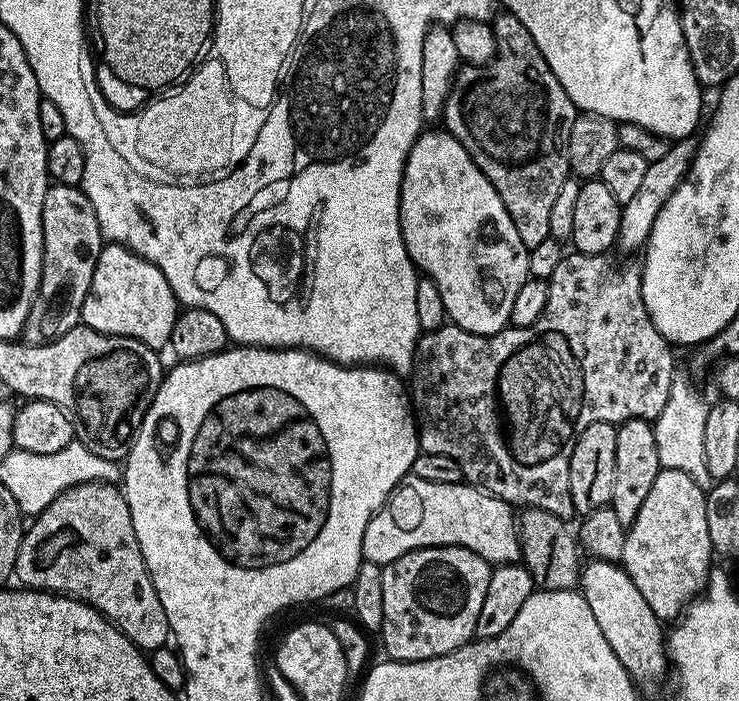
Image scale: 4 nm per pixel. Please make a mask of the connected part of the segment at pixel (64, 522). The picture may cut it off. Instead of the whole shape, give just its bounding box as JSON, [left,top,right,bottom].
[14,482,170,650]

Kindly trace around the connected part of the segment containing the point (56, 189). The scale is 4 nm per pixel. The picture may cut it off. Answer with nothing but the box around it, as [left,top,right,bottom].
[22,183,106,344]

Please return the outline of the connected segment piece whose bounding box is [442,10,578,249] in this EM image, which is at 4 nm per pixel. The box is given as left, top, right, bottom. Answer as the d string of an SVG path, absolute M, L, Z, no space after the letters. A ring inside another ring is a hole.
M507 10L501 11L495 17L494 29L495 59L487 66L464 66L456 72L445 98L442 123L454 139L462 142L466 154L474 158L478 170L490 178L514 222L514 230L518 230L518 238L522 238L524 245L532 249L550 239L550 210L558 199L562 182L570 179L570 126L574 126L578 109L566 90L562 90L562 82L554 78L546 58L542 58L538 42L530 38L530 30L526 30L516 16Z

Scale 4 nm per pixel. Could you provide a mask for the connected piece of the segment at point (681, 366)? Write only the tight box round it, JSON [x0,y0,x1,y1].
[653,358,714,492]

